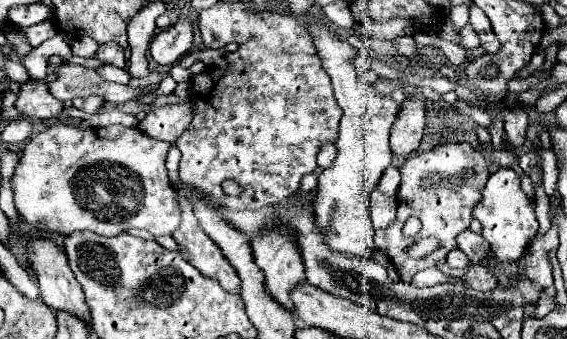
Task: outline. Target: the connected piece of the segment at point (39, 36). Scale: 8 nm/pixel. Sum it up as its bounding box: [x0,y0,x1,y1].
[23,20,55,48]

